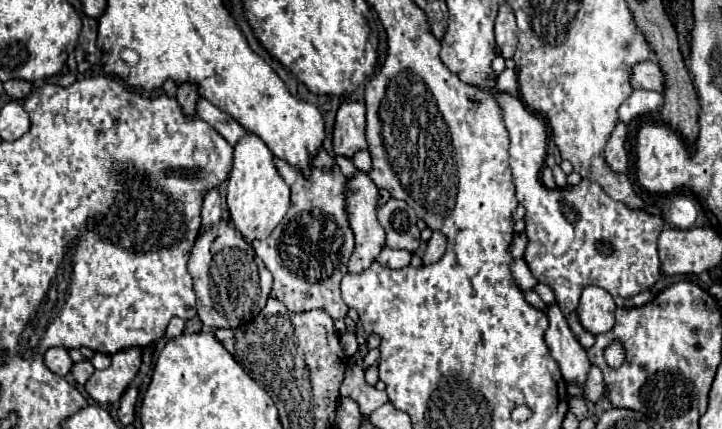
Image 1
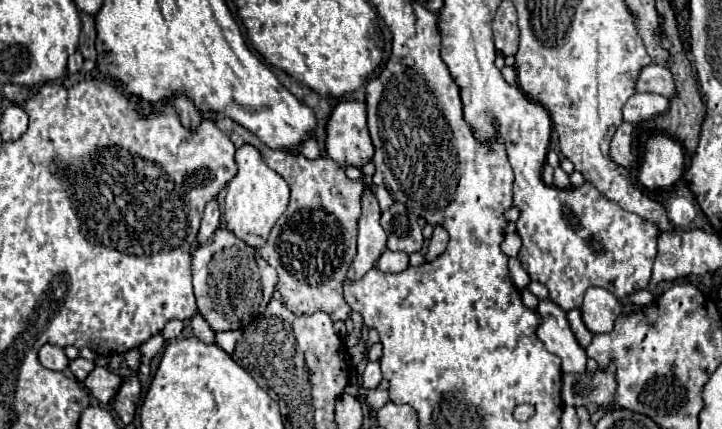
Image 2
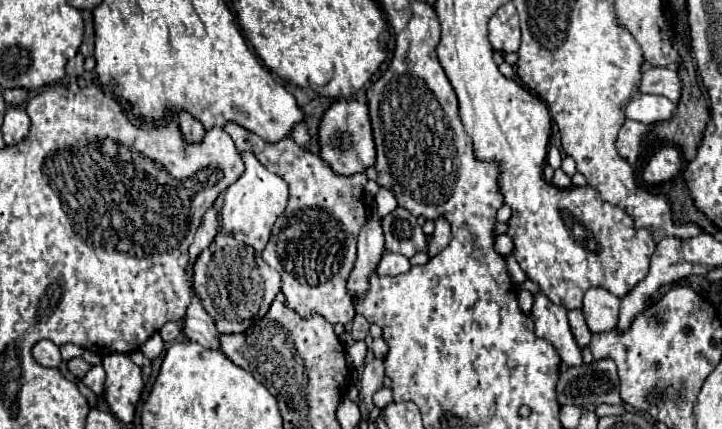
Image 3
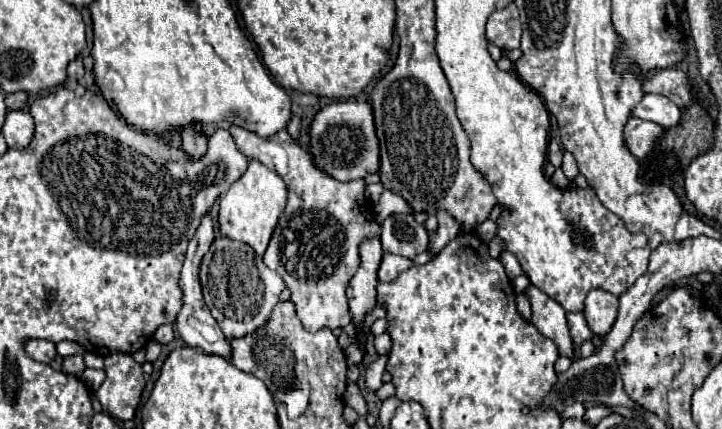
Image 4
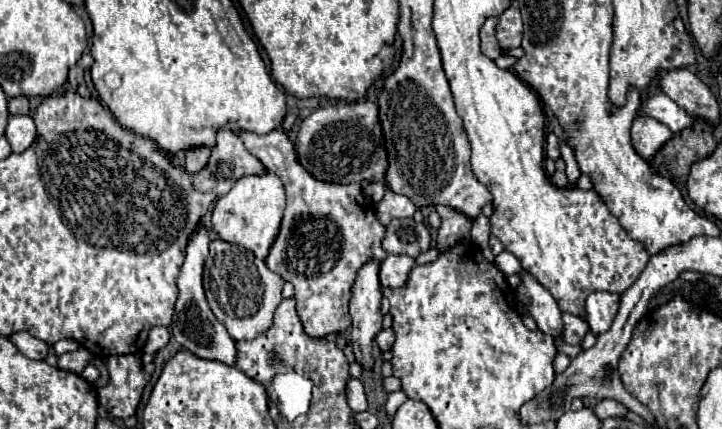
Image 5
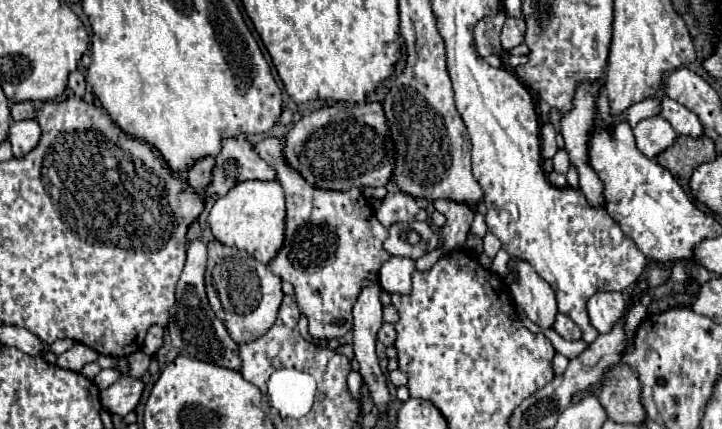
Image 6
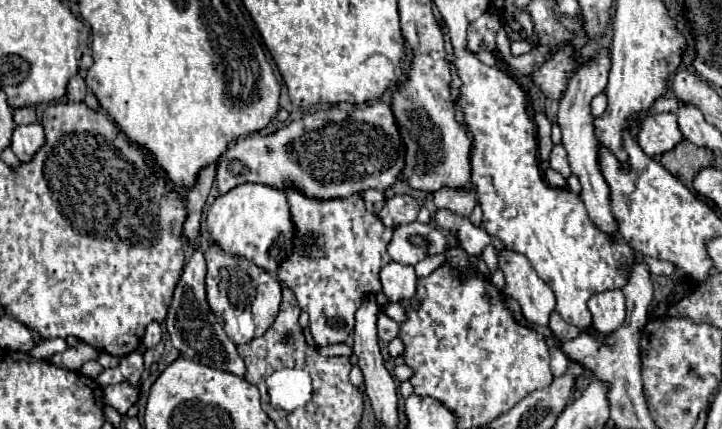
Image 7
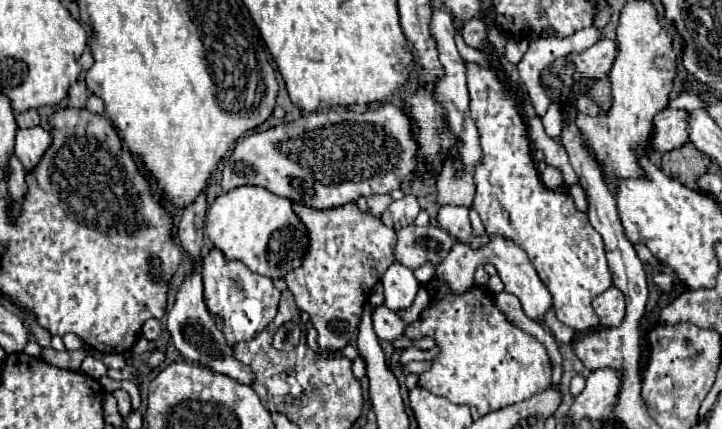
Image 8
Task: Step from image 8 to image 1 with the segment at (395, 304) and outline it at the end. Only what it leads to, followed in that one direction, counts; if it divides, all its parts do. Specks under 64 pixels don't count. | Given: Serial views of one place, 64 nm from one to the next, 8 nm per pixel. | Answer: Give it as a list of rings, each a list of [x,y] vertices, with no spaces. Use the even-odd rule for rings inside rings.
[[[384,246],[382,252],[380,252],[380,256],[376,258],[376,262],[382,264],[382,266],[386,266],[386,268],[400,270],[400,268],[404,268],[404,266],[410,264],[410,258],[412,258],[410,252],[404,252],[404,250],[392,250],[392,248],[386,248],[386,246]]]

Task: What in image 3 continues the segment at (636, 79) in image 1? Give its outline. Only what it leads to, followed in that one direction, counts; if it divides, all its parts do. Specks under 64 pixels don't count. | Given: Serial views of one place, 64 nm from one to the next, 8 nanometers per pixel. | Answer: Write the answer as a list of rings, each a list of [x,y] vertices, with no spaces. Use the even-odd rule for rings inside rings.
[[[648,68],[642,74],[640,92],[646,94],[662,94],[672,102],[680,100],[680,76],[672,68]]]

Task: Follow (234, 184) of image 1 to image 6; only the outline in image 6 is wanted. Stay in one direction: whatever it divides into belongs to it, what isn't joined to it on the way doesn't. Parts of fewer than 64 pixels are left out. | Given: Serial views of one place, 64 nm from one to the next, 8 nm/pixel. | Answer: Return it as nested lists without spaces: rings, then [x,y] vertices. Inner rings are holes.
[[[246,180],[236,184],[226,196],[220,196],[214,202],[208,214],[208,224],[218,242],[222,242],[224,246],[234,246],[238,250],[244,250],[252,258],[268,266],[284,244],[286,206],[284,206],[284,190],[280,188],[280,182]]]

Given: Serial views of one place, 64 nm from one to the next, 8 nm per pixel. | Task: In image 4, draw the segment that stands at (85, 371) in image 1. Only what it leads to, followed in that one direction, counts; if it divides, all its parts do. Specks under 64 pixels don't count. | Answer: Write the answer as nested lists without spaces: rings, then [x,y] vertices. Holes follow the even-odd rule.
[[[74,354],[74,356],[66,356],[64,362],[62,362],[62,370],[68,372],[68,374],[74,374],[74,376],[82,376],[84,372],[84,358],[80,354]]]

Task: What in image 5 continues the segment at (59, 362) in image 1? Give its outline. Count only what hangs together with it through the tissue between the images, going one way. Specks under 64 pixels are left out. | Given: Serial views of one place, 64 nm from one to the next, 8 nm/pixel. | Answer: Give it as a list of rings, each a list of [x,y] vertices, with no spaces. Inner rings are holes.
[[[14,332],[14,334],[10,336],[10,342],[12,342],[24,356],[28,356],[28,358],[32,358],[32,360],[44,360],[44,358],[48,356],[48,344],[42,342],[42,340],[38,340],[38,338],[34,338],[34,336],[28,334],[28,332]]]

